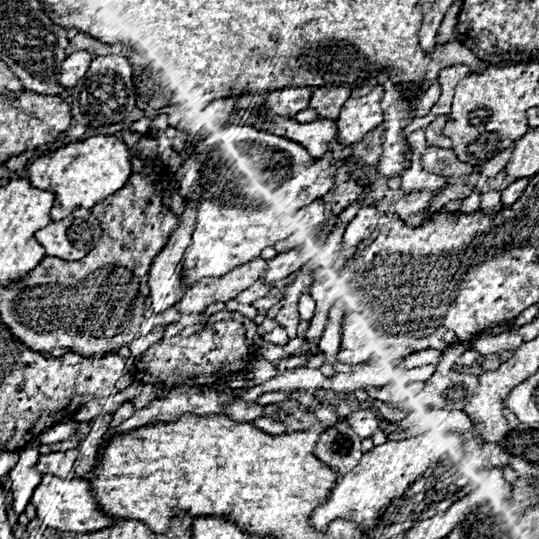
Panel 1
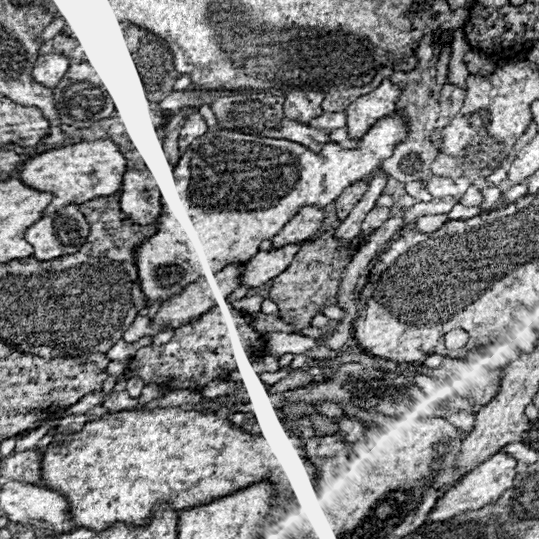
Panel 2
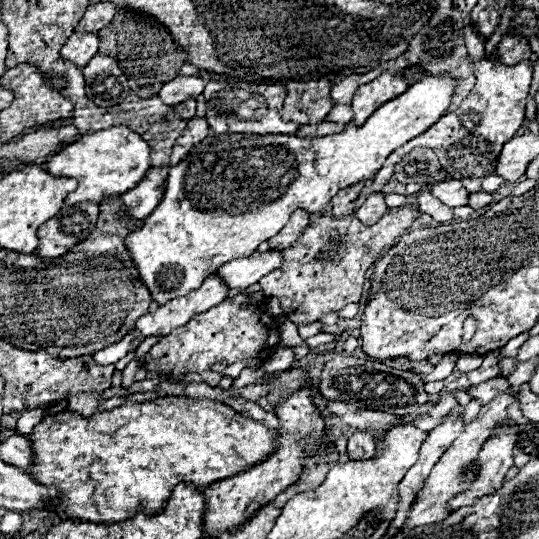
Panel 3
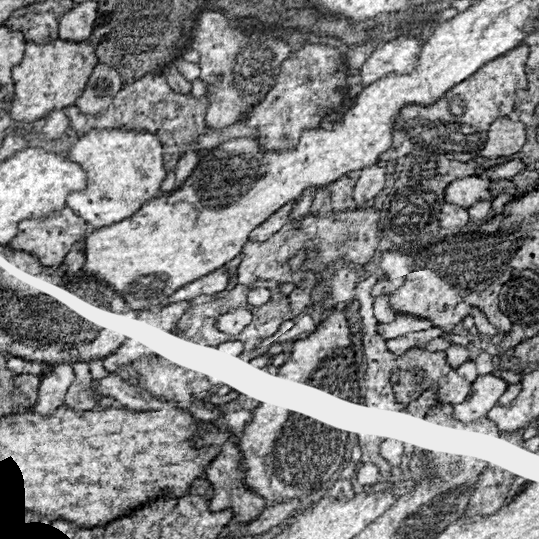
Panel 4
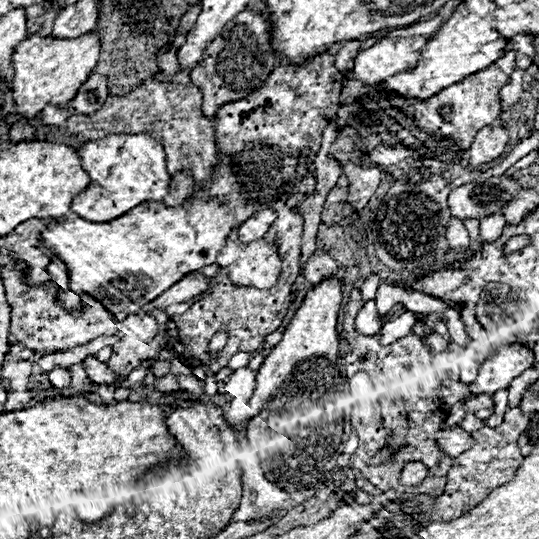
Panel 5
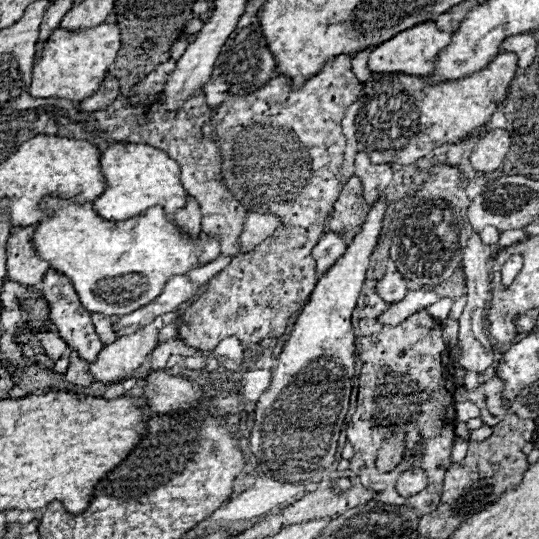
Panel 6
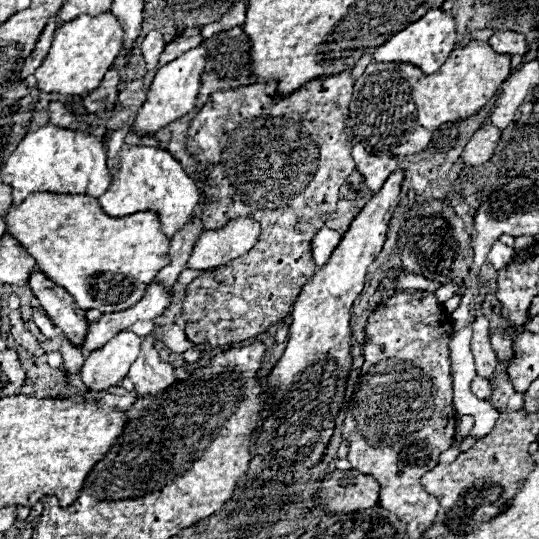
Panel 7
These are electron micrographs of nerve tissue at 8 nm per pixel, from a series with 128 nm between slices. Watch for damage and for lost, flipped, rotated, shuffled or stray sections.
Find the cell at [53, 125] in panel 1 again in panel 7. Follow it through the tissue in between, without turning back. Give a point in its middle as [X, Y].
[82, 50]

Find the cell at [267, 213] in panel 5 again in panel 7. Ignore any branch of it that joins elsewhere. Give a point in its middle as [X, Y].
[215, 248]

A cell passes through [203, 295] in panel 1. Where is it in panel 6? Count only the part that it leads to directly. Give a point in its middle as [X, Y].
[116, 362]

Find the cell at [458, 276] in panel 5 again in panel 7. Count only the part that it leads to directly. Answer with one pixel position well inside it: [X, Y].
[538, 269]

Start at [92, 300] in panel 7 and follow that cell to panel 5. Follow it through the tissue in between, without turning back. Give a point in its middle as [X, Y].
[124, 264]

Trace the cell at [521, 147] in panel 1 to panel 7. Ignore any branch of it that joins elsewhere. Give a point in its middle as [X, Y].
[483, 145]

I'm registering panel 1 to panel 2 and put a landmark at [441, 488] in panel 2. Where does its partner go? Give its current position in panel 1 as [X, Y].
[435, 498]

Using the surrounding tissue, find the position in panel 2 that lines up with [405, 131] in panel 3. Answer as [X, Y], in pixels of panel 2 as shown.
[408, 131]

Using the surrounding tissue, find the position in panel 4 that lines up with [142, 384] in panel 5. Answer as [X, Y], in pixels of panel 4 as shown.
[129, 389]

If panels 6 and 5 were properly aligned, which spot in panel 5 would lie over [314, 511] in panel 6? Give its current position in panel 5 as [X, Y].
[325, 513]

